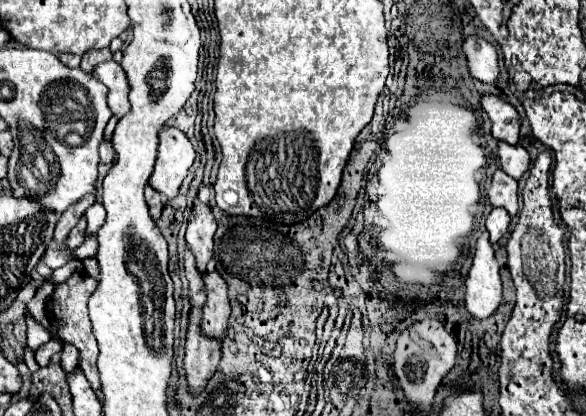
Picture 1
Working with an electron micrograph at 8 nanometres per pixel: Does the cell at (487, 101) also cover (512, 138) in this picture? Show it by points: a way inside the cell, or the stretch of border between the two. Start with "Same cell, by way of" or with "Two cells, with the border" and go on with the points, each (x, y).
Same cell, by way of (498, 125), (500, 135)

